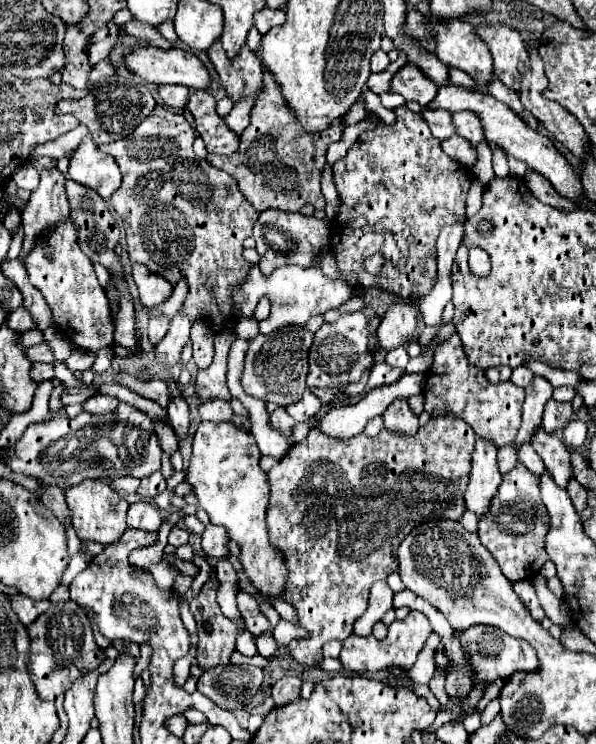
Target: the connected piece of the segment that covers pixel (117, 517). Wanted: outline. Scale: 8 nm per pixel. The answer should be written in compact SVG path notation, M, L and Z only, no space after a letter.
M82 481L80 485L68 489L66 503L72 511L72 523L80 539L90 539L90 541L108 545L108 543L116 543L126 531L128 501L102 481Z

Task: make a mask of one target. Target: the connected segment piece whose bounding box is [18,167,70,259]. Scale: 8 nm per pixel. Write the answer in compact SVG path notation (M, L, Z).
M58 167L44 169L40 175L38 189L32 191L30 201L22 211L24 225L24 247L18 259L24 259L32 241L58 225L64 217L68 217L70 205L66 197L66 177Z

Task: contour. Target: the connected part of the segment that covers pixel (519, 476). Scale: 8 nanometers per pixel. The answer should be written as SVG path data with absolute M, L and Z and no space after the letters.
M516 465L516 469L506 477L514 477L512 481L506 481L506 499L496 497L488 513L478 519L478 537L496 557L506 577L510 577L512 581L530 579L548 561L544 537L548 533L550 515L546 505L542 503L538 477L534 473L530 473L524 465Z

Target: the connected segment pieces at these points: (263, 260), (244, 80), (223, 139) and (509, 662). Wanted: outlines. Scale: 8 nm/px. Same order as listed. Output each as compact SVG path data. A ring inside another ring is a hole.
M266 209L260 213L254 225L256 251L260 255L260 267L282 267L290 265L290 255L294 255L294 265L314 267L318 255L330 245L330 223L318 217L306 217L302 213L288 213L280 209Z
M216 41L208 49L208 57L214 63L214 69L220 75L220 81L224 83L226 93L232 97L232 101L238 101L246 95L256 97L256 93L262 89L262 67L248 45L244 45L240 53L230 59L224 53L220 41Z
M192 91L186 109L194 115L196 131L204 139L208 153L230 155L238 149L238 135L216 113L216 99L208 91Z
M486 625L468 627L462 633L462 647L468 653L472 667L476 669L476 679L494 681L498 677L510 677L516 671L532 671L538 665L536 651L532 649L532 645L528 645L522 639L510 637L508 633L500 633L500 629L492 629Z

